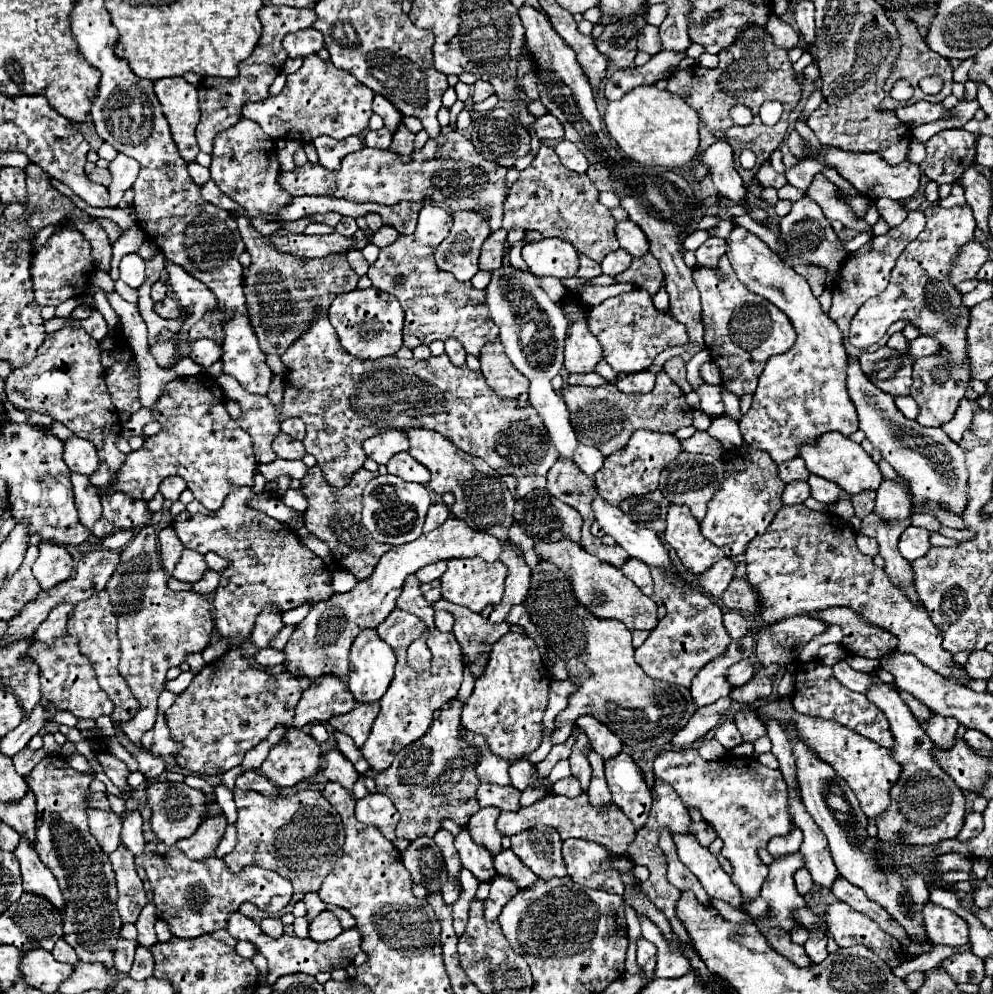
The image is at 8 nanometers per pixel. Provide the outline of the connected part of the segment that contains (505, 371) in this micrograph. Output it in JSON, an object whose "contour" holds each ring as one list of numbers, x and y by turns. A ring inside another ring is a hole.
{"contour":[[497,338,497,342,487,342,487,346,483,346,479,360,481,360,481,372,487,380,487,384,499,396,515,398,515,396,521,396,529,388,527,378,519,370,515,370,515,366,507,358,499,338]]}

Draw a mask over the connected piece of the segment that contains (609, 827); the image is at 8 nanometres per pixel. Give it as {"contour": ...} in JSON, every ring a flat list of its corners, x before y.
{"contour":[[583,792,577,798,565,798,559,794,547,794,541,800,537,800,533,806,515,810,515,812,501,812,497,818,497,830,503,836,513,836,519,834,527,828,531,828,533,824,547,824,551,828,555,828,563,840,567,838,583,838,583,840,593,840,601,846,605,846,611,854,627,854,627,846,633,842,635,838,635,826,631,820,625,818,625,814,617,808,617,806,609,806,607,810,595,810,589,800,587,794]]}

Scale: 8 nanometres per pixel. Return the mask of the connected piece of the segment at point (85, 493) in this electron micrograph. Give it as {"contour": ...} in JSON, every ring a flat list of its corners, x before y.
{"contour":[[71,472,73,482,73,494,75,494,75,506,79,510,81,524,87,528,93,528,93,524,101,516,101,502,99,502,99,490,89,482,85,474]]}

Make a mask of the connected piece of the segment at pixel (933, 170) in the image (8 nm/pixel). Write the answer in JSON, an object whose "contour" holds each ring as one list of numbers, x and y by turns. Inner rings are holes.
{"contour":[[963,128,943,130,925,142,927,158,919,164,923,174,937,184,957,182,973,162,975,162,975,138]]}

